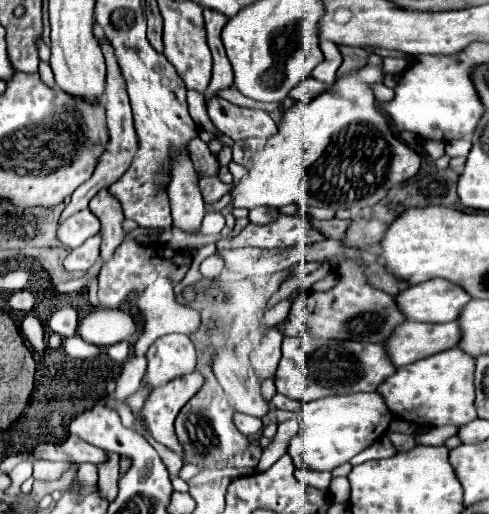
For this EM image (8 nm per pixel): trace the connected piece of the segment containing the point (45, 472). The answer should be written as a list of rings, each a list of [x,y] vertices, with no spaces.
[[[45,461],[45,465],[43,464],[42,467],[37,467],[35,465],[33,470],[33,477],[35,479],[42,479],[51,477],[51,481],[55,479],[59,479],[68,469],[70,463],[68,461]]]

